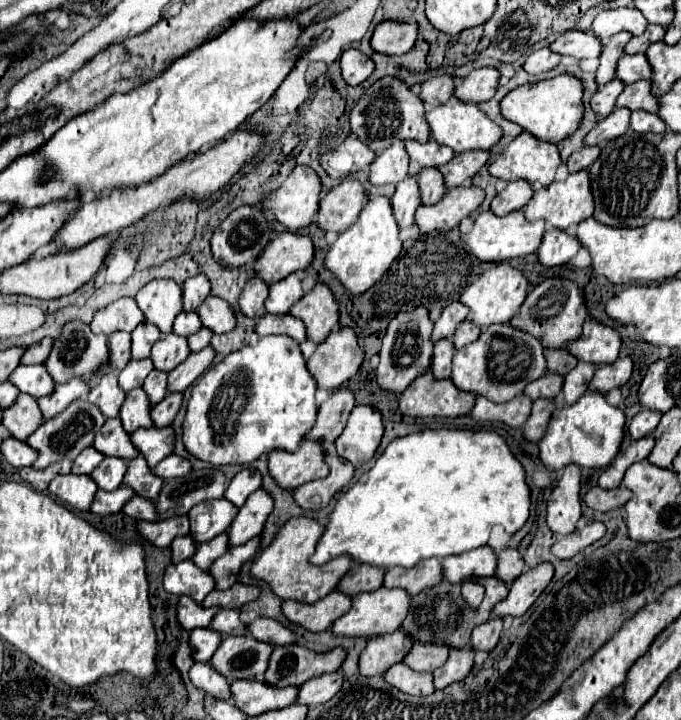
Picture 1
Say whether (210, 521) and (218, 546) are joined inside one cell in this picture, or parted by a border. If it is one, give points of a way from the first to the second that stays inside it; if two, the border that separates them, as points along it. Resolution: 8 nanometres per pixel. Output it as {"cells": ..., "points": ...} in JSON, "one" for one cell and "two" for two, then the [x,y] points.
{"cells":"two","points":[[198,543],[210,542],[219,534],[228,531]]}

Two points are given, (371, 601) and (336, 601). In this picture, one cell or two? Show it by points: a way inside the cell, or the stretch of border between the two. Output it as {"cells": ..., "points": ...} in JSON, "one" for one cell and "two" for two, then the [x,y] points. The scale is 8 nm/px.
{"cells":"two","points":[[330,629],[330,627],[333,625],[333,622],[335,622],[337,618],[340,618],[343,614],[349,612],[352,606],[353,597]]}

